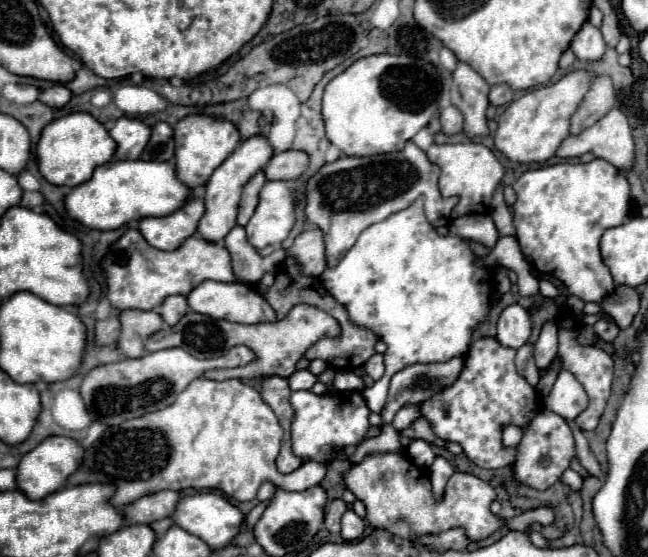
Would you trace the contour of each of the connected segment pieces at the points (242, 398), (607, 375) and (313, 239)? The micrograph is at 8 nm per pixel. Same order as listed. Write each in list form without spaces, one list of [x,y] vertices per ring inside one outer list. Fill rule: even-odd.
[[[200,376],[192,380],[184,392],[174,398],[174,404],[158,412],[150,412],[150,416],[140,416],[138,420],[126,420],[126,424],[108,428],[100,440],[96,440],[90,448],[86,448],[84,458],[78,470],[68,478],[70,486],[80,484],[110,484],[114,486],[114,494],[110,504],[114,508],[122,508],[134,502],[140,496],[154,494],[160,490],[186,490],[186,488],[208,488],[222,490],[226,496],[234,500],[254,500],[260,484],[270,480],[272,484],[286,488],[288,492],[302,492],[306,488],[318,486],[326,476],[326,464],[308,460],[298,472],[280,474],[276,470],[276,456],[280,452],[282,426],[274,412],[262,402],[258,390],[240,382],[240,380],[208,380]]]
[[[554,320],[558,326],[558,360],[560,360],[560,370],[568,370],[574,374],[574,378],[584,386],[590,404],[588,408],[576,418],[576,424],[582,430],[594,430],[600,422],[600,416],[604,412],[604,406],[610,398],[610,388],[612,388],[612,356],[602,352],[596,346],[582,346],[578,342],[578,328],[564,328],[560,320]]]
[[[318,228],[304,230],[290,248],[286,248],[286,258],[292,258],[294,264],[302,268],[302,276],[320,276],[326,270],[326,258],[324,258],[324,244],[322,244],[322,232]]]

